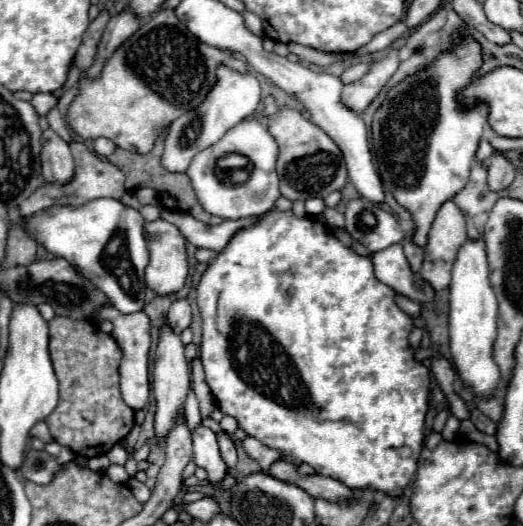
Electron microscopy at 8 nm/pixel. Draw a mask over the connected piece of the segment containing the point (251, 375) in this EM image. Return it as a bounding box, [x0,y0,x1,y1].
[197,207,429,495]

